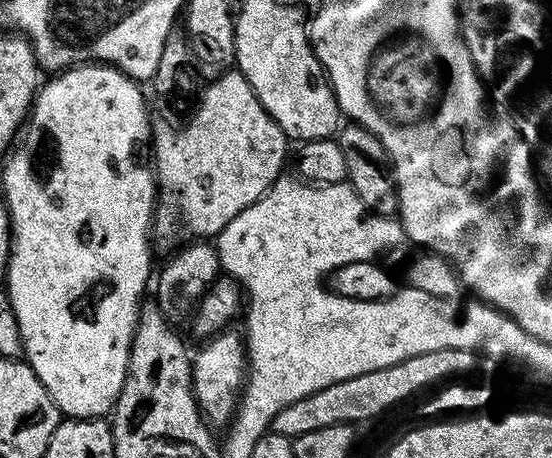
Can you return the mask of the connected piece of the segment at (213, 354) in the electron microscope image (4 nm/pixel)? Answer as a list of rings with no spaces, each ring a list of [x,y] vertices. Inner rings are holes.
[[[221,331],[215,337],[205,340],[200,350],[195,350],[192,357],[192,389],[196,393],[196,402],[200,405],[200,411],[204,414],[205,422],[209,426],[221,427],[229,424],[230,418],[236,411],[238,398],[242,392],[242,386],[246,380],[246,341],[233,331]]]

